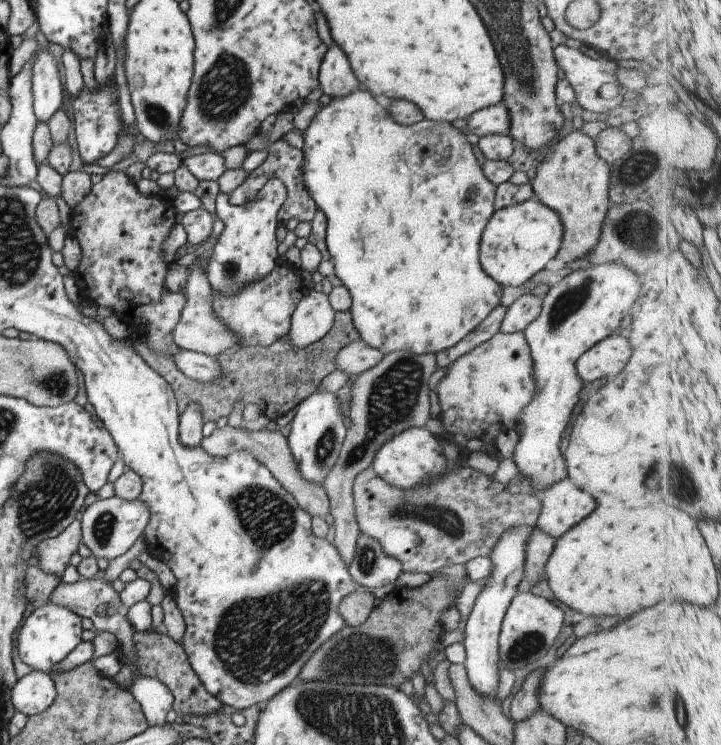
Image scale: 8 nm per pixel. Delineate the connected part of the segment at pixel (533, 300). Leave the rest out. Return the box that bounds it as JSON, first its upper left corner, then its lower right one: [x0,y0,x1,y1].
[500,294,543,333]

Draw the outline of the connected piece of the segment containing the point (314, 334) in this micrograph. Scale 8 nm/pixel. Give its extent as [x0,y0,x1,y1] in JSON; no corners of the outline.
[289,290,335,349]

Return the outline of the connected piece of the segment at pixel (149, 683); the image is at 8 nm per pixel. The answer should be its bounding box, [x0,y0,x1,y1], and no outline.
[130,676,174,727]

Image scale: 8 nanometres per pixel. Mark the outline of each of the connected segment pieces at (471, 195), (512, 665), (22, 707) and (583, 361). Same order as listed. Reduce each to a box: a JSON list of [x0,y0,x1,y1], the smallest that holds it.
[[303,90,502,355],[498,592,564,672],[11,670,56,717],[575,333,632,384]]

